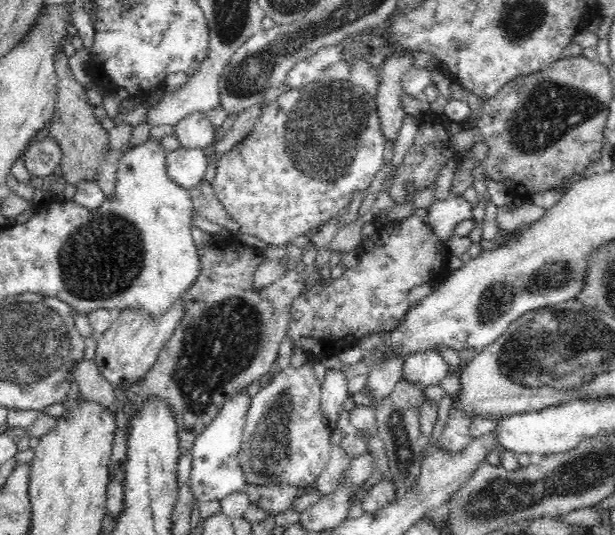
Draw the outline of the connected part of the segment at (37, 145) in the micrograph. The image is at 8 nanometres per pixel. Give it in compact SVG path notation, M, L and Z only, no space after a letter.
M49 136L29 145L23 159L31 175L44 179L45 176L58 171L61 157L61 147Z

